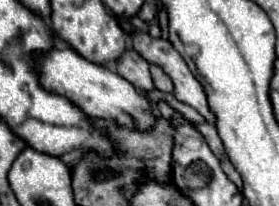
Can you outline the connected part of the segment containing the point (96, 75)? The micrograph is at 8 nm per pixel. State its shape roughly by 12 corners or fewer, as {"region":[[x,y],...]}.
{"region":[[70,49],[42,59],[42,87],[92,119],[150,131],[154,105]]}

